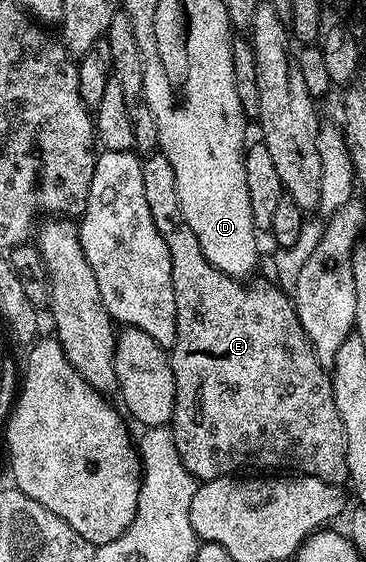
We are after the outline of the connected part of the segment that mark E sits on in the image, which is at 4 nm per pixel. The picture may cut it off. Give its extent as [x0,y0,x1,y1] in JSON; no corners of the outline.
[141,151,349,485]

